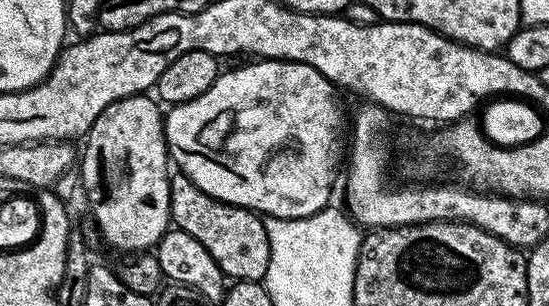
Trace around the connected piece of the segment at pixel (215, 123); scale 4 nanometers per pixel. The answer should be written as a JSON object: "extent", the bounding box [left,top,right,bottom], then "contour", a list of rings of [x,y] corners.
{"extent":[164,59,348,219],"contour":[[[264,59],[261,61],[246,61],[243,67],[238,67],[235,71],[223,70],[218,76],[218,80],[208,89],[208,93],[200,93],[187,103],[173,104],[165,112],[164,122],[166,124],[166,149],[173,166],[181,174],[186,175],[204,193],[216,197],[225,203],[231,203],[237,207],[247,207],[248,210],[261,213],[263,216],[271,215],[281,219],[299,219],[314,215],[317,211],[323,211],[331,202],[330,186],[334,183],[334,178],[339,178],[338,162],[344,159],[344,143],[342,138],[348,135],[348,119],[342,116],[342,107],[338,104],[339,92],[330,80],[325,79],[316,69],[312,69],[303,63],[287,63],[284,59]]]}

